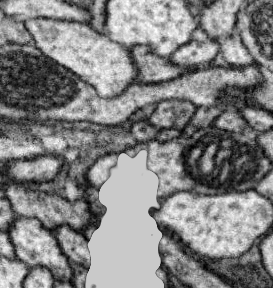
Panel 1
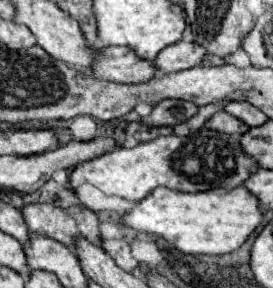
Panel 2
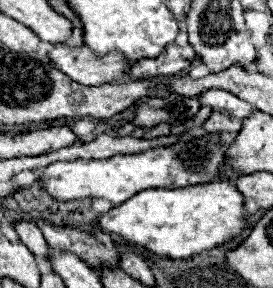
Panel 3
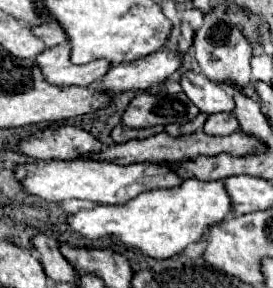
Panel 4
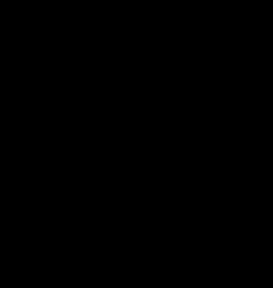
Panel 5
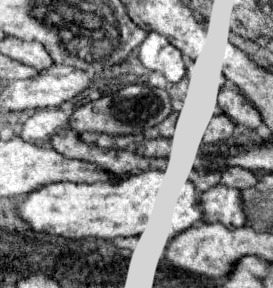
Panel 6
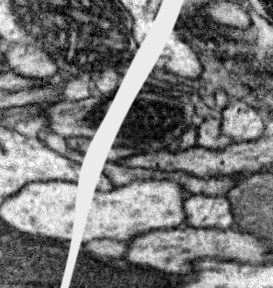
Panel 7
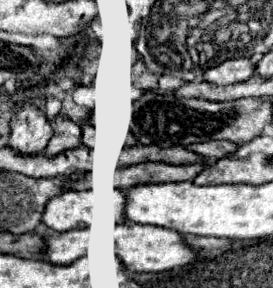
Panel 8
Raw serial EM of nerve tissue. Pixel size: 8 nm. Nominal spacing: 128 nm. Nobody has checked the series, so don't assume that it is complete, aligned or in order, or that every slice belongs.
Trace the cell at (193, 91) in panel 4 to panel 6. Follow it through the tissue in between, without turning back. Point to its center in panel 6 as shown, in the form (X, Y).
(156, 53)

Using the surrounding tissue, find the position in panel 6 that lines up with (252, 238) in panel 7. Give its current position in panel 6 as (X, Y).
(253, 238)

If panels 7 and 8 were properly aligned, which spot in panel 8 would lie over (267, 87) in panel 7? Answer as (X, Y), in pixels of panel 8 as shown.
(8, 84)

